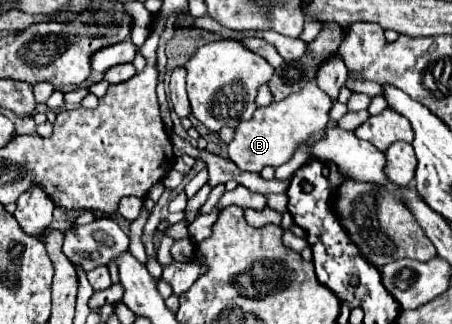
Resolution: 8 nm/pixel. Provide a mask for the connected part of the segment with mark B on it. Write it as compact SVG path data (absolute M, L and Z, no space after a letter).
M316 80L308 82L300 92L290 94L282 102L272 102L266 108L258 108L252 116L252 120L238 124L234 140L228 144L230 160L240 168L248 172L260 172L266 166L278 168L286 164L300 142L304 142L312 132L326 128L328 112L332 108L330 96L324 96L322 90L318 90Z

